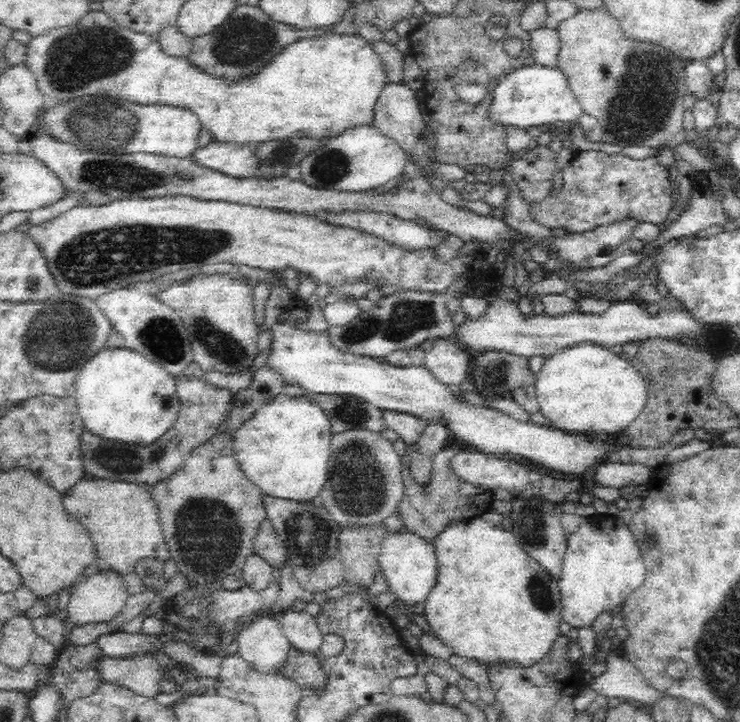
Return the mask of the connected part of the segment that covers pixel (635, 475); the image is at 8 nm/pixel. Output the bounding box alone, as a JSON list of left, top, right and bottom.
[592,459,653,491]

